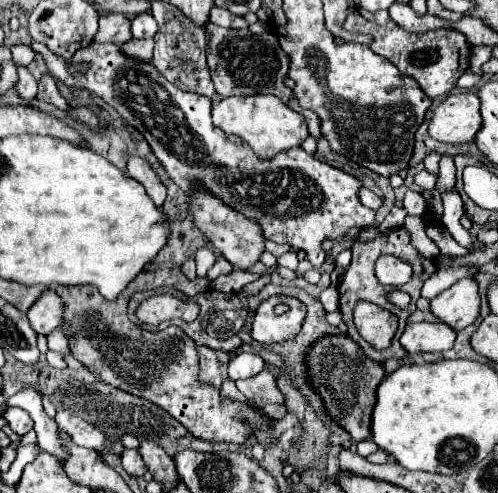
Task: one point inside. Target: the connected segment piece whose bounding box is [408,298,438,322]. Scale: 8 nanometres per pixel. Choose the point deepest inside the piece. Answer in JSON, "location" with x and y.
{"location":[423,314]}

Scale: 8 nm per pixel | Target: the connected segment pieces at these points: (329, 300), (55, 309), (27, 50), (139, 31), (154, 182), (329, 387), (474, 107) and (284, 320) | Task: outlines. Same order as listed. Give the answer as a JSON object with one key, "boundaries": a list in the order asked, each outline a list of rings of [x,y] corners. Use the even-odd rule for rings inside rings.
{"boundaries":[[[[329,286],[319,296],[319,299],[326,312],[333,312],[339,309],[339,293],[335,286]]],[[[46,288],[42,294],[28,310],[28,320],[38,334],[46,336],[62,324],[62,300],[52,288]]],[[[22,44],[12,46],[10,50],[12,50],[14,62],[18,62],[18,64],[22,64],[22,66],[28,66],[28,64],[34,60],[34,56],[36,56],[36,52],[34,52],[30,46],[22,46]]],[[[146,12],[136,14],[130,20],[130,24],[132,24],[134,38],[152,38],[156,34],[156,20],[150,14],[146,14]]],[[[130,156],[130,160],[128,160],[128,176],[138,180],[146,188],[148,196],[156,202],[156,206],[160,206],[166,200],[166,186],[160,182],[156,170],[152,168],[152,164],[146,158]]],[[[326,336],[318,340],[310,354],[308,354],[308,376],[316,390],[320,392],[328,414],[344,426],[354,442],[366,440],[372,436],[372,412],[376,406],[376,388],[384,378],[384,370],[378,362],[368,360],[358,346],[348,346],[354,344],[348,340],[348,336]]],[[[474,92],[450,94],[436,110],[428,134],[440,142],[472,142],[480,130],[480,98]]],[[[272,296],[264,300],[254,316],[252,324],[252,338],[258,342],[284,342],[294,338],[304,322],[306,306],[296,298],[286,296]],[[286,304],[288,312],[274,314],[274,306]]]]}

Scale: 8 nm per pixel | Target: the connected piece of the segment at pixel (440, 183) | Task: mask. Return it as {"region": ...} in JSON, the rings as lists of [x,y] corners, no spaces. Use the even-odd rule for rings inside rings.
{"region":[[[442,156],[440,160],[440,174],[438,174],[436,190],[440,193],[455,190],[456,168],[452,156]]]}

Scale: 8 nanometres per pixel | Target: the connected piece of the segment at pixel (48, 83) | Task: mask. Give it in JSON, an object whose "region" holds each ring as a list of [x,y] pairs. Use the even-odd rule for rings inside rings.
{"region":[[[42,74],[42,78],[38,80],[38,98],[46,100],[46,102],[52,102],[58,108],[68,108],[66,100],[60,96],[60,92],[56,88],[56,82],[50,74]]]}

